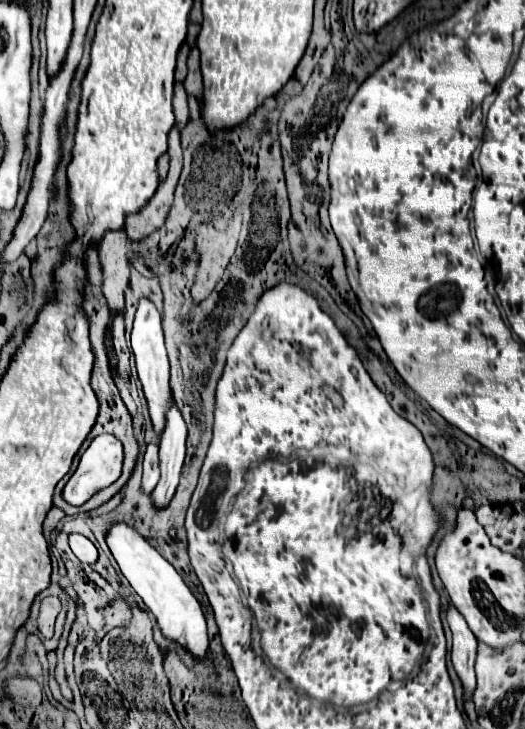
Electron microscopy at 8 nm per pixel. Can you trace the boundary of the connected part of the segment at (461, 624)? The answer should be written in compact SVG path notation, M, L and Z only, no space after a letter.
M449 601L447 605L447 623L453 633L453 649L451 649L451 661L453 667L463 683L465 695L471 695L475 689L475 673L473 673L473 663L475 663L475 649L477 649L477 639L471 635L471 629L467 627L467 621L463 615L459 615L459 609Z

